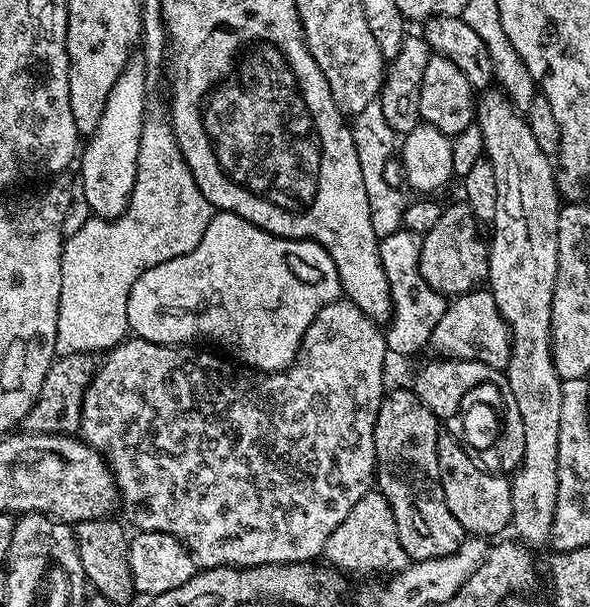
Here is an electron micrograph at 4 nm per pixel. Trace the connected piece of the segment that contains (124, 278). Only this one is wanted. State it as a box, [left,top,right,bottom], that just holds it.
[55,101,213,356]

